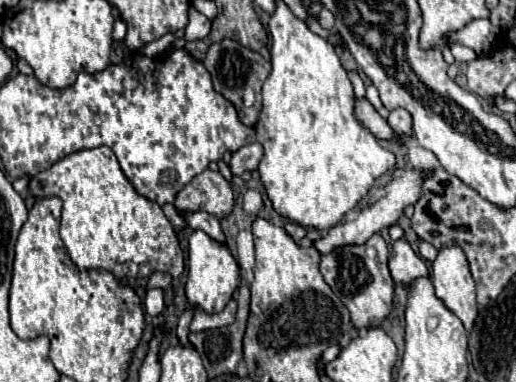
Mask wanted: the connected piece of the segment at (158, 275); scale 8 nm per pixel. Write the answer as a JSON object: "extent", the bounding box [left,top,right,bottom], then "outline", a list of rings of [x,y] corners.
{"extent":[147,272,171,288],"outline":[[[155,272],[151,274],[149,282],[147,282],[147,288],[167,288],[171,284],[171,276],[169,274],[163,274],[163,272]]]}

